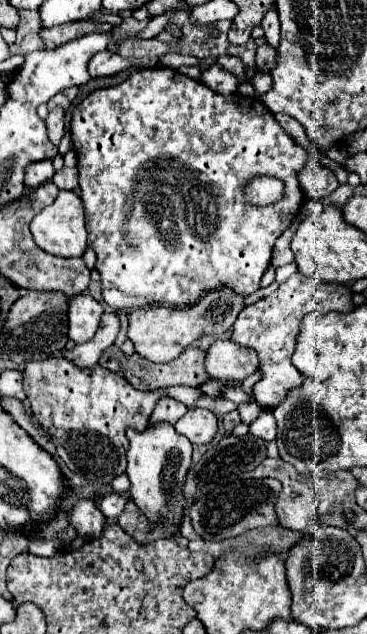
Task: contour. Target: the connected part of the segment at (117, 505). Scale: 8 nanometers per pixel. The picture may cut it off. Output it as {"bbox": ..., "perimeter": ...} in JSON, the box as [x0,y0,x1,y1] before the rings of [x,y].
{"bbox":[98,492,128,519],"perimeter":[[[114,492],[112,495],[106,495],[106,497],[100,501],[98,509],[100,509],[100,511],[106,515],[106,517],[118,519],[127,501],[128,497],[126,494],[119,494]]]}

